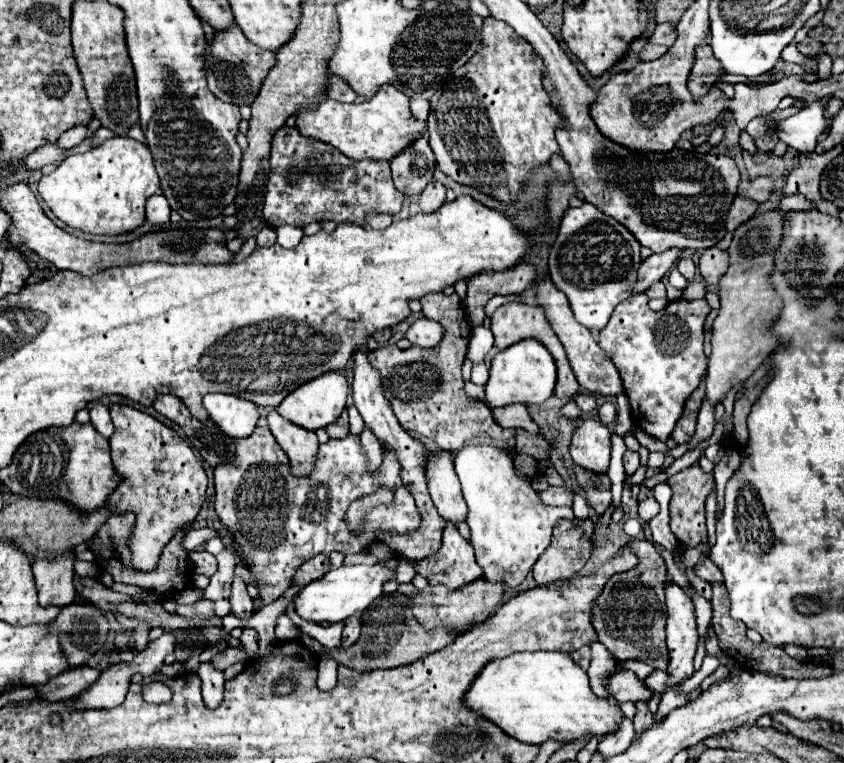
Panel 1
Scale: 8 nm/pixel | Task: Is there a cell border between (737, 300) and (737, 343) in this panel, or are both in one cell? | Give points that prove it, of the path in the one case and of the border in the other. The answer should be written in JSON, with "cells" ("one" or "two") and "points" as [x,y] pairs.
{"cells":"one","points":[[740,322]]}

